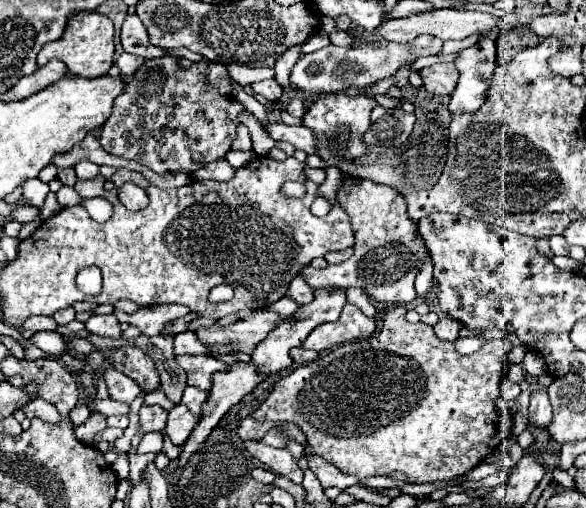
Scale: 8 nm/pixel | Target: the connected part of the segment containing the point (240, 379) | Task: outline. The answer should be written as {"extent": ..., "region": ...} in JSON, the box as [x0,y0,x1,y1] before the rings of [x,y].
{"extent":[177,362,265,468],"region":[[[233,362],[233,364],[229,364],[229,368],[227,368],[225,372],[215,372],[215,374],[211,376],[209,398],[207,398],[205,404],[203,404],[203,414],[201,414],[199,424],[195,426],[195,430],[191,432],[191,436],[187,438],[187,442],[185,442],[183,448],[181,448],[181,454],[179,454],[179,458],[177,458],[177,466],[179,466],[179,468],[185,466],[187,460],[189,460],[197,450],[201,450],[203,442],[207,440],[207,436],[211,434],[211,430],[219,424],[219,420],[223,418],[223,414],[225,414],[231,406],[235,406],[243,396],[247,396],[249,392],[253,392],[253,390],[257,388],[257,384],[261,384],[263,380],[265,380],[265,376],[257,370],[257,366],[253,366],[253,362],[249,362],[249,364],[245,364],[245,362]]]}

